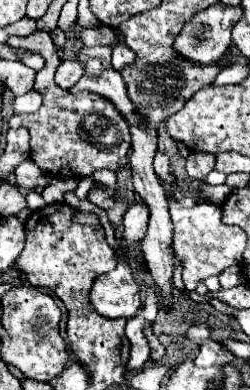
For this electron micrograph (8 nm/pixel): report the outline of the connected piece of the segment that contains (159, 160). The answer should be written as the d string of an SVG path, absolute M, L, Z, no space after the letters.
M158 152L154 156L154 170L160 176L160 180L172 182L172 176L170 176L170 160L168 160L168 156L164 152Z

